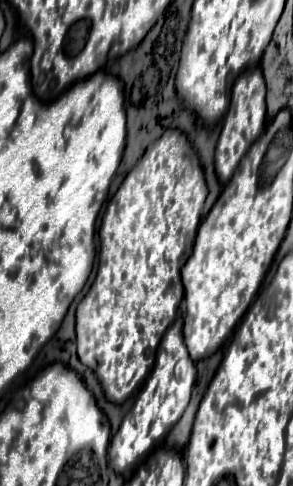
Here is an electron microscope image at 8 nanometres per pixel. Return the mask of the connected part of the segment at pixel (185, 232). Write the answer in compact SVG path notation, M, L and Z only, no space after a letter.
M168 128L146 148L106 206L102 226L98 230L98 272L86 298L76 308L76 344L80 362L96 372L106 398L114 404L122 404L146 380L154 366L154 352L162 332L174 322L176 308L184 296L180 268L192 252L206 194L208 188L204 172L194 150L190 150L186 134L182 130Z

